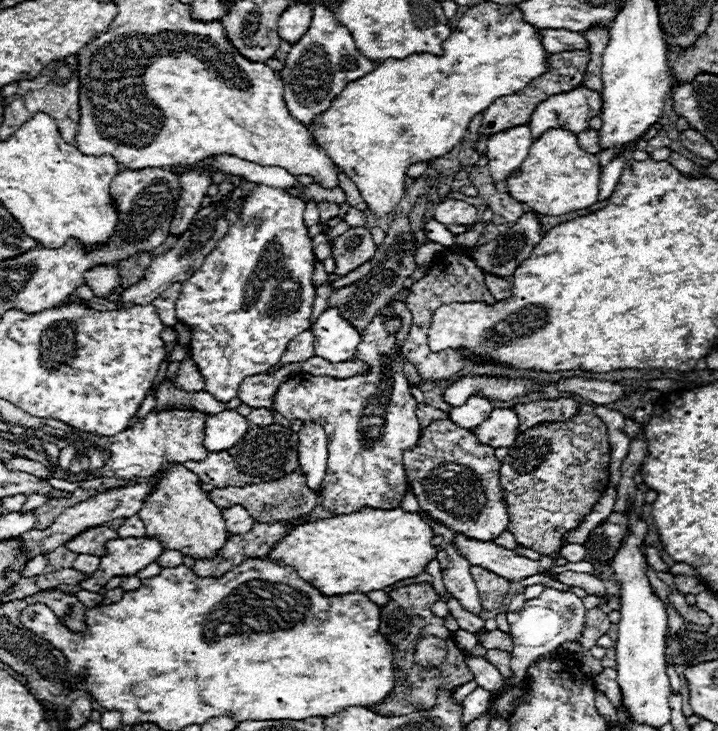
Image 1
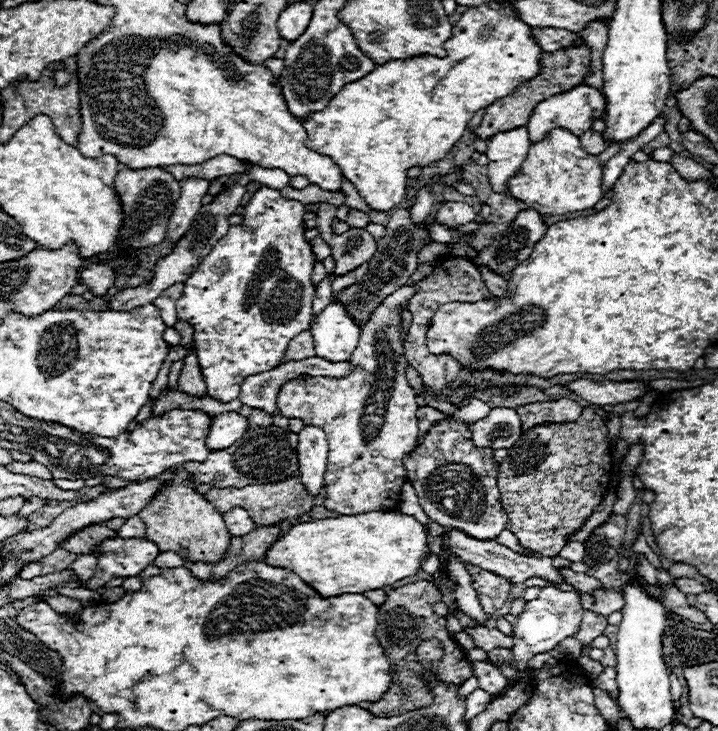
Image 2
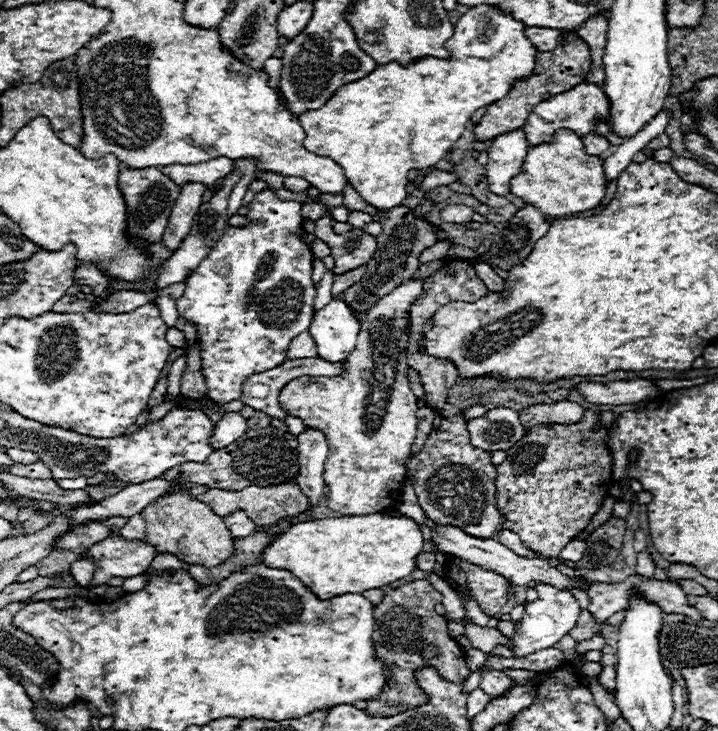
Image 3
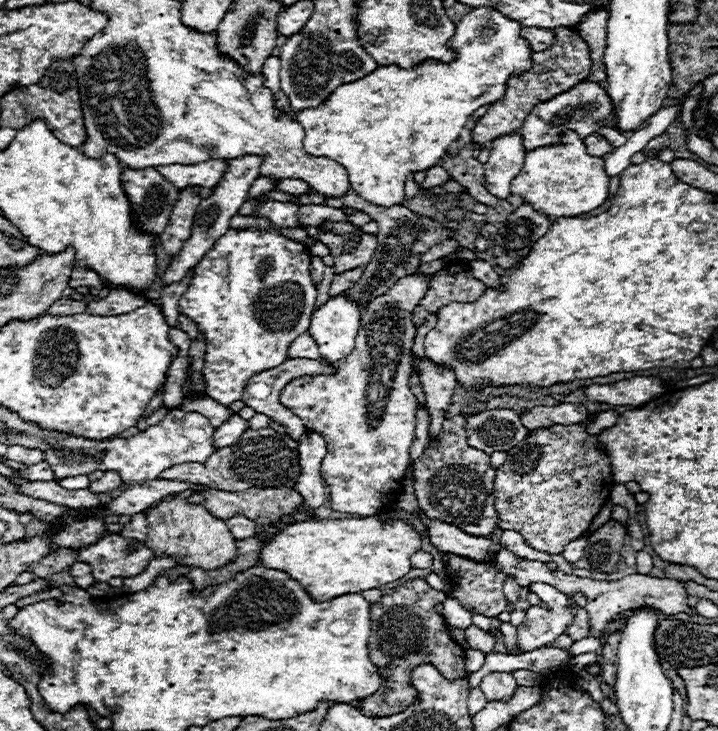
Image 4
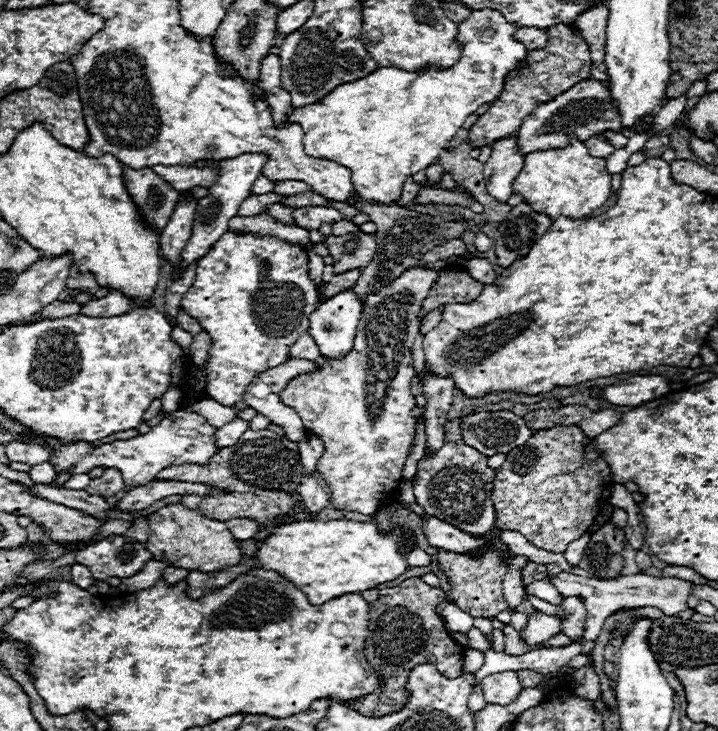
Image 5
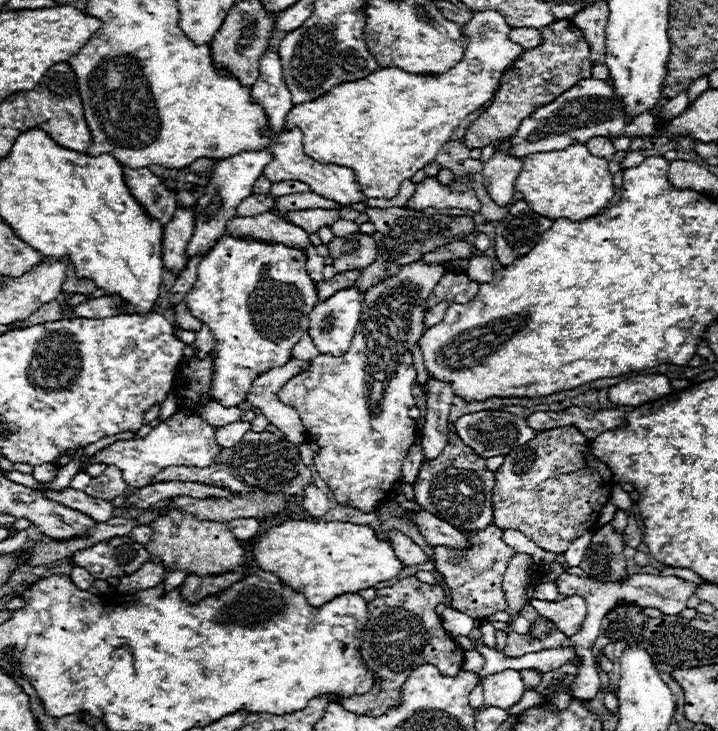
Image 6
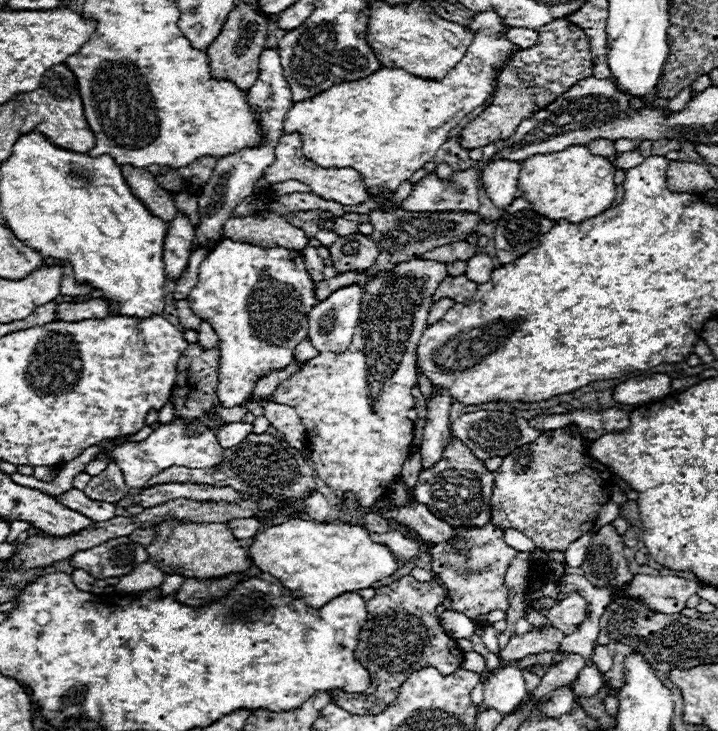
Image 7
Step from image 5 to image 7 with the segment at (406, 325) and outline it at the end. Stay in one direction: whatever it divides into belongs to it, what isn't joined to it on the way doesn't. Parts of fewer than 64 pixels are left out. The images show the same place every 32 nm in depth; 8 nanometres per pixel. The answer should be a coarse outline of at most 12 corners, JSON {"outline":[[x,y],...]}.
{"outline":[[446,264],[364,286],[346,352],[272,392],[310,462],[364,508],[414,438],[416,344]]}

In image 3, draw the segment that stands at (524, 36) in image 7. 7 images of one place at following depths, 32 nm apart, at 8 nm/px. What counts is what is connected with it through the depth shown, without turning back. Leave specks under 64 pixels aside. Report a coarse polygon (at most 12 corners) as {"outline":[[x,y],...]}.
{"outline":[[526,28],[524,34],[538,52],[554,48],[558,30]]}

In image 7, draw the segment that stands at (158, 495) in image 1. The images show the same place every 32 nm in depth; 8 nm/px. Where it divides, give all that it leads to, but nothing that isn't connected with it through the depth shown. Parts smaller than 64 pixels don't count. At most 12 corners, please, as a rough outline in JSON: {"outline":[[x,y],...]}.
{"outline":[[162,522],[146,546],[164,574],[252,576],[226,524]]}

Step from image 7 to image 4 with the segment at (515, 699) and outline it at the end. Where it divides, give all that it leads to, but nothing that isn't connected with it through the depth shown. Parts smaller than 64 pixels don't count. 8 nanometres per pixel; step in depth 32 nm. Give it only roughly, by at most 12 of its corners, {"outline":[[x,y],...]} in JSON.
{"outline":[[492,672],[480,682],[490,702],[508,702],[518,690],[510,672]]}

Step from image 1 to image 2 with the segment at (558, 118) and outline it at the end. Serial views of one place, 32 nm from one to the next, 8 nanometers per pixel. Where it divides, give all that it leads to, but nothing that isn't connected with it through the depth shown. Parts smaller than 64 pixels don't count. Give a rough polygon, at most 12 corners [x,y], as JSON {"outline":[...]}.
{"outline":[[580,84],[536,106],[526,130],[532,144],[554,128],[576,136],[604,118],[606,98]]}

